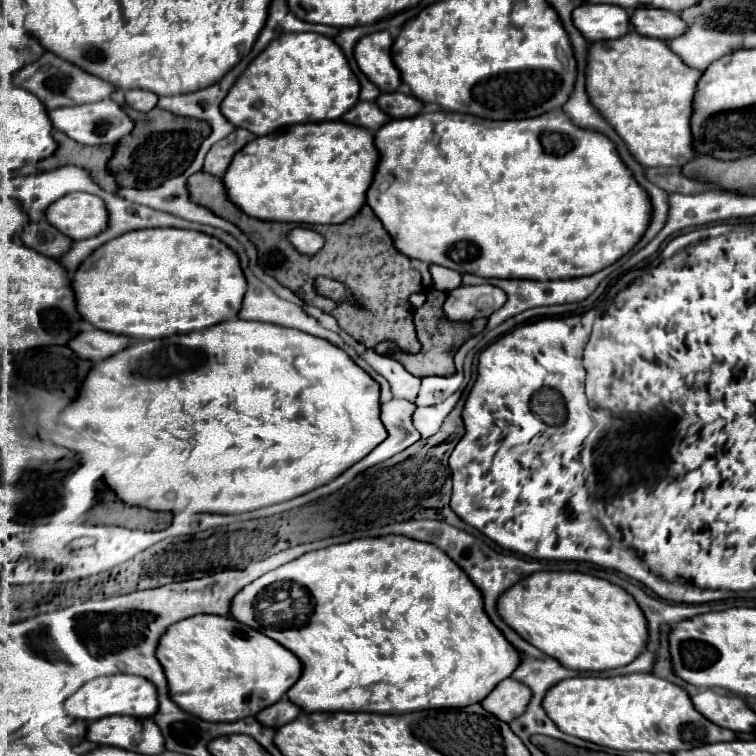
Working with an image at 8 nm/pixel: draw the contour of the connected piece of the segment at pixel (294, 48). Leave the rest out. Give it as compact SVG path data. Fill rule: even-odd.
M289 32L273 38L243 70L221 102L221 112L233 126L265 136L291 124L337 120L357 100L359 82L341 48L331 38L315 32Z

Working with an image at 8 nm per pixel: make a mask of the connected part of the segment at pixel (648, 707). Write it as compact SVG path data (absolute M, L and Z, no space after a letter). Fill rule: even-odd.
M653 674L567 678L547 690L543 708L561 732L613 750L673 754L711 742L735 740L731 730L707 722L707 718L693 708L689 694L681 686Z

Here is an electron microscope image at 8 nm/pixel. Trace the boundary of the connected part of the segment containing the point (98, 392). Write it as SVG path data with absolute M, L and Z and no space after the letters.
M237 318L237 320L219 322L215 326L209 326L207 330L197 330L191 334L179 334L159 340L139 340L139 342L131 342L129 346L127 344L129 344L127 338L107 334L103 330L81 330L75 338L69 340L69 348L79 358L97 364L89 370L87 378L81 382L77 398L61 410L61 418L59 418L61 424L57 426L57 430L51 430L51 438L49 438L50 442L71 450L71 453L59 459L69 462L67 464L69 470L63 479L72 479L76 475L95 471L95 463L98 463L98 454L95 452L101 452L102 467L104 467L103 458L111 462L103 474L103 480L113 490L113 494L127 506L141 506L147 510L173 512L173 514L181 510L211 512L211 514L251 512L257 508L279 504L283 500L291 500L295 496L301 496L313 488L331 482L333 478L343 474L349 466L353 466L363 456L367 456L373 450L373 446L377 446L385 438L385 428L379 422L379 384L371 376L367 376L343 350L339 350L337 346L333 346L323 338L311 338L311 334L303 334L299 330L291 330L271 323L249 322Z

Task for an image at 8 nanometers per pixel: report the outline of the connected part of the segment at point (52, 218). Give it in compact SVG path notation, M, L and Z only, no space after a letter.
M71 192L49 204L45 218L63 236L71 240L85 240L99 234L107 226L107 210L99 198L83 192Z

